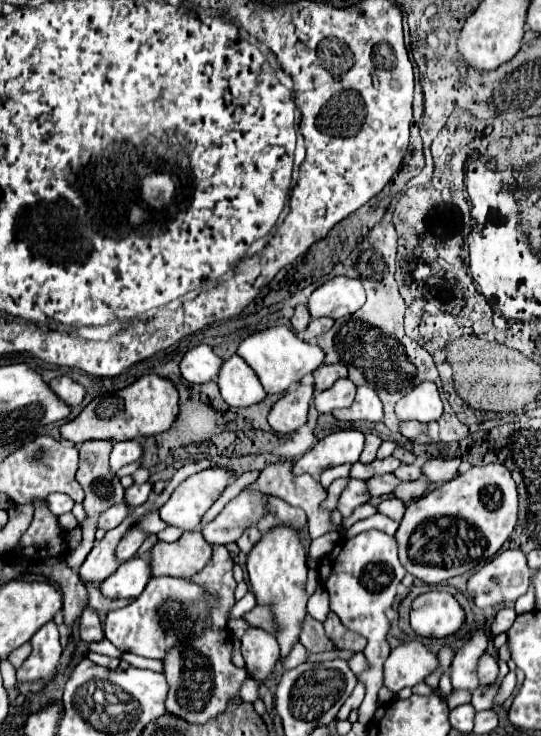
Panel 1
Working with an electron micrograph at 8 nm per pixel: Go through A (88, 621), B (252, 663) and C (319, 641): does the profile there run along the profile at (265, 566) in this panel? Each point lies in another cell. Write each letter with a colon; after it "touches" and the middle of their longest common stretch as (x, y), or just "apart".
A: apart
B: touches (278, 645)
C: touches (300, 627)

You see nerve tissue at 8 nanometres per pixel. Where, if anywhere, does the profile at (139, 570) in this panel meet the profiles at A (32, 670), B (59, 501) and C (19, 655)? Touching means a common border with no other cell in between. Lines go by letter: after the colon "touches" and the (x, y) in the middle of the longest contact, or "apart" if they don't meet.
A: apart
B: apart
C: apart

